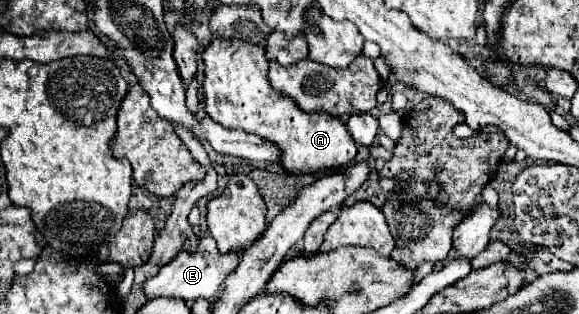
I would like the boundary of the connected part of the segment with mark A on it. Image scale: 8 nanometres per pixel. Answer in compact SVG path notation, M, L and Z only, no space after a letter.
M213 35L201 59L205 63L203 91L207 115L227 129L243 129L277 143L283 149L283 167L287 171L313 173L327 167L341 167L355 159L357 145L341 119L329 113L305 113L293 99L273 91L267 79L269 61L265 47Z

